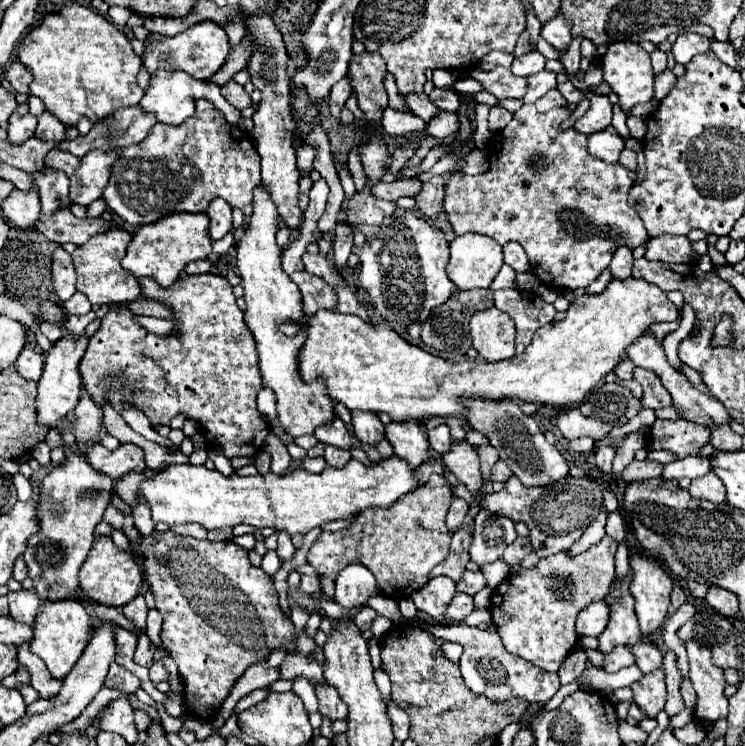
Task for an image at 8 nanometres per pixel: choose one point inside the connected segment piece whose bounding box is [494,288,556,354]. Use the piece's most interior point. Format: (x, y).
(529, 312)

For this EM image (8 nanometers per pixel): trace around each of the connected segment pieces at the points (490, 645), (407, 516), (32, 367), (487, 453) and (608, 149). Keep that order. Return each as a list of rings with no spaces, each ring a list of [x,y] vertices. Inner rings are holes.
[[[464,622],[456,626],[446,626],[446,628],[442,626],[428,628],[428,632],[432,632],[436,638],[462,644],[464,652],[460,658],[460,670],[462,670],[462,678],[466,686],[472,692],[490,698],[492,702],[504,702],[510,698],[526,698],[530,704],[546,704],[560,688],[560,678],[556,672],[538,670],[538,666],[530,666],[530,662],[516,658],[502,646],[502,640],[498,638],[496,632],[470,628]]]
[[[432,474],[424,486],[404,494],[388,508],[364,510],[356,516],[350,528],[322,532],[308,552],[308,562],[332,580],[344,566],[360,562],[372,570],[384,596],[394,600],[400,596],[402,600],[404,596],[420,590],[428,582],[430,570],[448,556],[452,532],[446,530],[446,514],[450,502],[452,492],[448,480],[442,474]]]
[[[24,348],[16,360],[16,368],[18,368],[18,374],[26,380],[40,380],[44,358],[42,354],[36,354],[32,348]]]
[[[480,446],[480,462],[482,462],[482,478],[490,480],[490,468],[498,460],[498,450],[494,446]]]
[[[608,126],[606,130],[588,136],[588,150],[594,158],[602,158],[602,162],[618,162],[618,156],[624,150],[624,140],[612,126]]]

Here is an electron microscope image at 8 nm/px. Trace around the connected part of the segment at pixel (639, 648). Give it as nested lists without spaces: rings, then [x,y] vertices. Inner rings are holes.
[[[638,642],[634,646],[628,646],[628,650],[632,650],[632,654],[636,658],[636,666],[642,672],[652,672],[652,670],[662,666],[660,650],[654,644],[650,644],[650,642]]]

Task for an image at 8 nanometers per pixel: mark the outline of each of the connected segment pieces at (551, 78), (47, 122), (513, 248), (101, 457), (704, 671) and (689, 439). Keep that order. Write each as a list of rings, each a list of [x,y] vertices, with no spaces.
[[[542,70],[538,74],[532,74],[528,78],[528,92],[526,96],[522,98],[524,104],[534,104],[538,98],[546,96],[550,90],[556,88],[556,74],[554,72],[548,72],[548,70]]]
[[[44,112],[38,118],[38,128],[36,128],[36,138],[42,138],[46,142],[62,142],[64,140],[66,128],[58,118],[54,118],[50,112]]]
[[[508,242],[502,248],[504,248],[504,262],[508,266],[512,266],[516,272],[528,272],[530,270],[530,262],[526,258],[526,252],[522,250],[522,246],[518,246],[518,242]]]
[[[92,444],[84,458],[90,466],[94,466],[94,470],[104,472],[114,480],[122,478],[130,470],[146,470],[144,450],[134,444],[122,444],[116,452],[110,452],[102,444]]]
[[[688,642],[688,662],[690,678],[696,690],[694,720],[700,724],[714,724],[726,716],[728,698],[724,696],[724,670],[710,662],[710,650],[698,642]]]
[[[656,420],[650,430],[650,446],[654,450],[672,450],[678,458],[698,456],[708,440],[710,430],[706,430],[706,426],[694,426],[694,422],[686,420]]]

